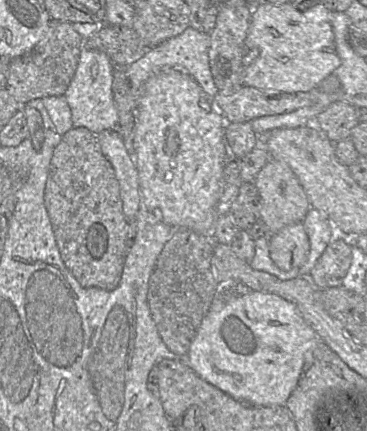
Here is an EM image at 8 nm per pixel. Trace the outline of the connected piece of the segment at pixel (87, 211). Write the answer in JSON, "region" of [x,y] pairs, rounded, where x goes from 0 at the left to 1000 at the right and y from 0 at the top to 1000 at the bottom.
{"region":[[[199,295],[150,343],[123,436],[123,480],[153,566],[177,617],[221,664],[311,673],[327,657],[349,585],[349,510],[335,494],[327,432],[313,397],[278,355],[267,318],[229,295]]]}

